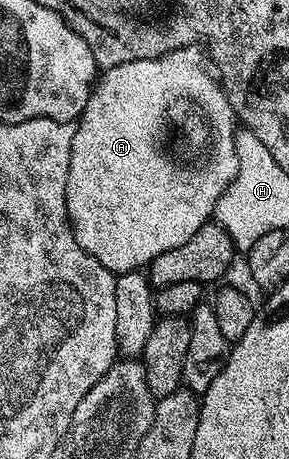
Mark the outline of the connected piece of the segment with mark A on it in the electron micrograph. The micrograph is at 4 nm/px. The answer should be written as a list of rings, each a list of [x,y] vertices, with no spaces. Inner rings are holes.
[[[193,44],[184,45],[183,48],[175,51],[172,49],[162,58],[131,60],[118,66],[108,67],[96,79],[93,90],[89,93],[85,110],[75,122],[77,131],[71,140],[71,164],[67,172],[67,196],[65,197],[69,220],[73,223],[73,235],[79,248],[95,256],[95,260],[99,260],[99,264],[103,264],[103,268],[107,268],[114,276],[148,267],[149,263],[155,260],[155,256],[163,256],[163,252],[171,252],[171,248],[179,248],[179,244],[187,244],[187,240],[191,240],[191,236],[195,236],[199,228],[210,225],[211,219],[217,213],[217,205],[223,192],[237,178],[241,155],[239,138],[237,142],[239,122],[234,115],[233,105],[225,95],[225,87],[207,65],[206,55]]]

